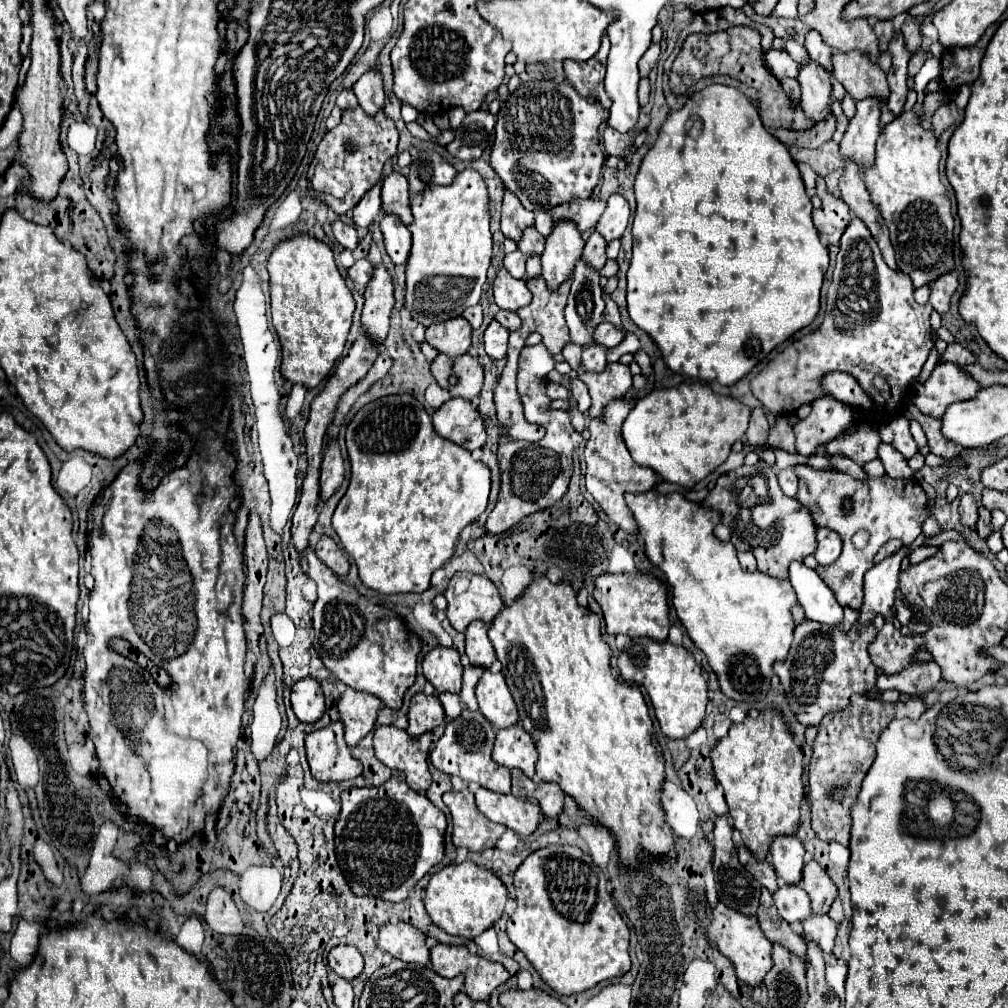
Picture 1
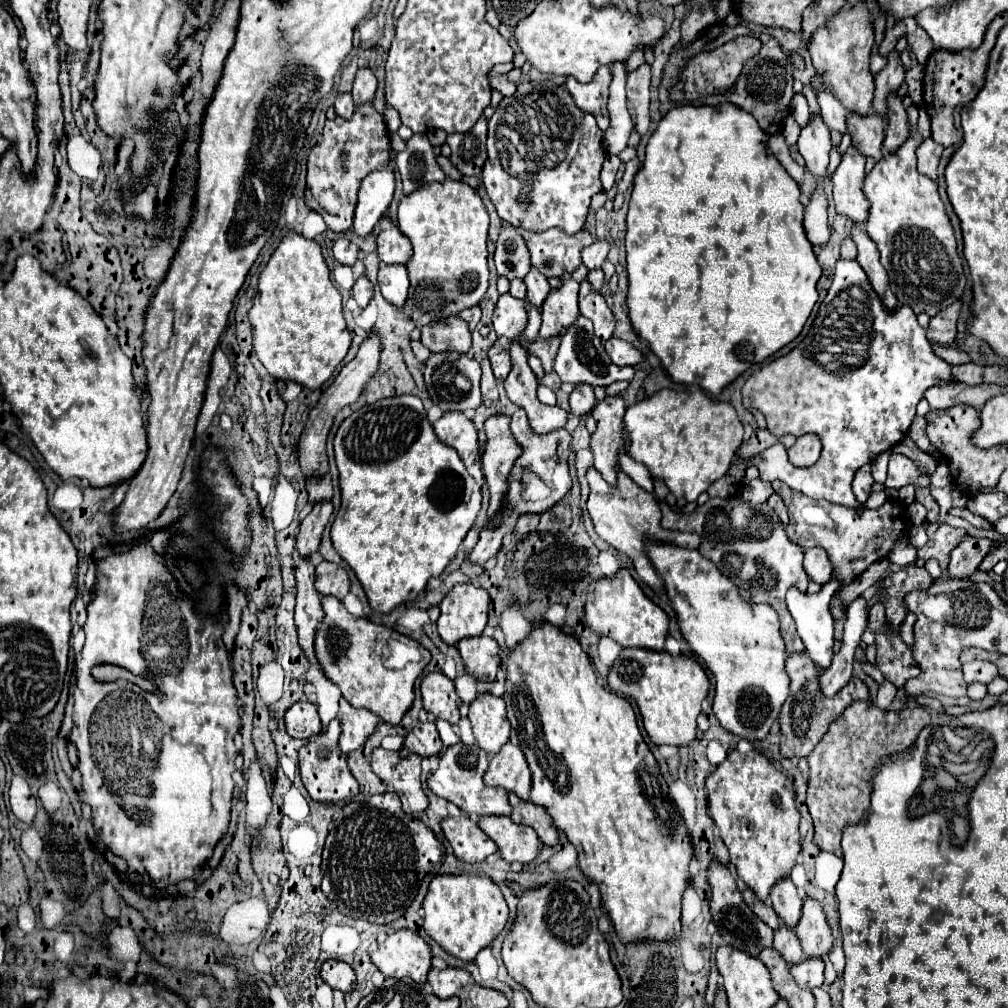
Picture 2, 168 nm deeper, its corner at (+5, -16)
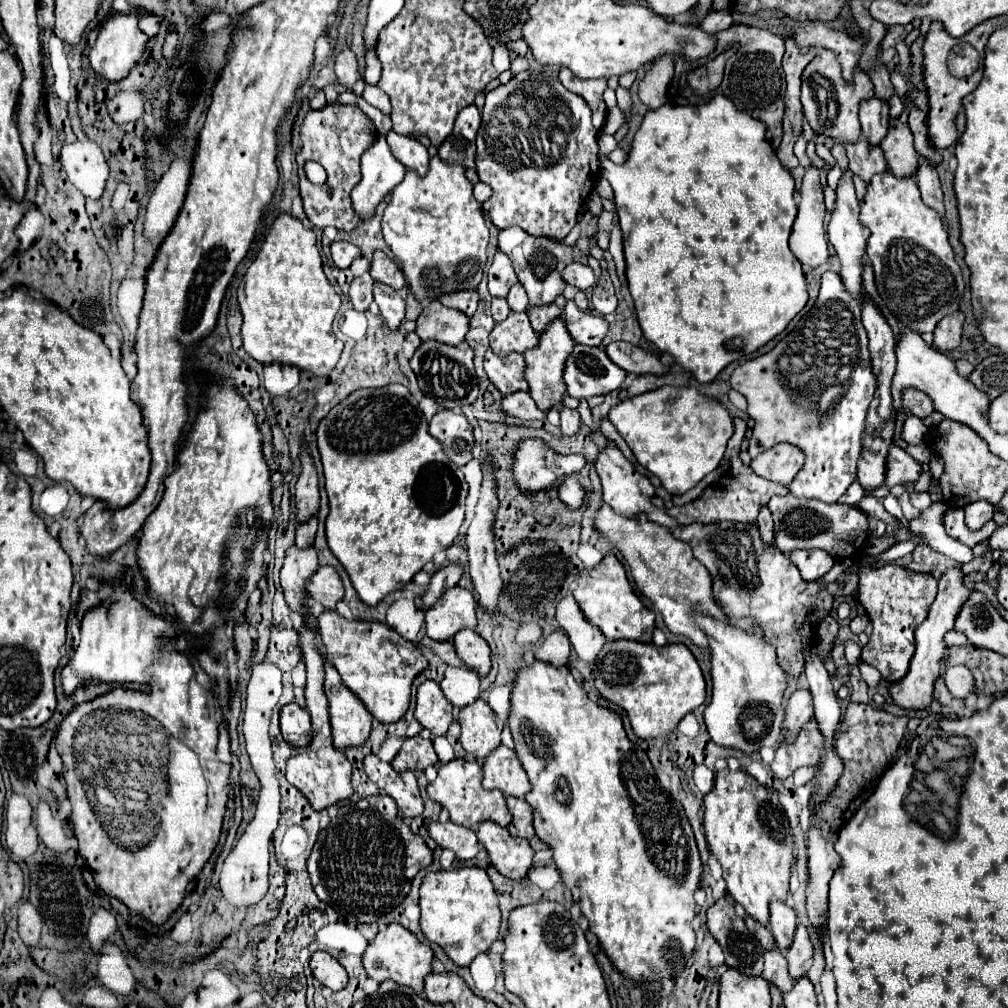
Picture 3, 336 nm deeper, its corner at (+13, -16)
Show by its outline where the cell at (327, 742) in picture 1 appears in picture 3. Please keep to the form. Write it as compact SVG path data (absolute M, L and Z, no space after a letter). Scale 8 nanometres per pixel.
M309 612L309 620L301 622L299 628L299 648L305 658L305 668L307 668L307 684L305 684L305 698L307 698L307 710L311 714L313 722L313 740L309 746L301 748L297 756L287 760L287 780L311 802L315 810L329 808L331 804L337 804L339 800L351 798L353 788L351 788L351 764L345 758L343 752L335 750L331 744L331 724L329 724L329 702L323 692L323 682L325 682L325 666L323 666L323 644L321 636L317 634L317 616Z

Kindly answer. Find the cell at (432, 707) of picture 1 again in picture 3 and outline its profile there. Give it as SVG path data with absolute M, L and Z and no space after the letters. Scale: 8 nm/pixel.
M419 734L413 738L405 738L405 744L399 750L399 754L393 758L391 766L397 772L403 772L403 770L425 770L429 764L435 762L437 754L433 750L433 742Z

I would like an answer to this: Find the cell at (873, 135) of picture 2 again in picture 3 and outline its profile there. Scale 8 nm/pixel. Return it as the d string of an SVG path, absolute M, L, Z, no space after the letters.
M865 138L857 140L857 144L847 144L845 148L849 158L849 170L853 174L859 174L865 182L869 182L875 174L887 170L881 148L869 148L869 144L865 144Z

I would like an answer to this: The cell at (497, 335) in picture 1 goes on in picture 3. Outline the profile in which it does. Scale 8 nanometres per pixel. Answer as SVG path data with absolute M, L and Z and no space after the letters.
M487 350L485 372L487 372L487 378L501 390L503 396L515 390L523 390L523 392L529 390L529 384L525 384L523 354L511 352L509 356L497 356L493 350Z

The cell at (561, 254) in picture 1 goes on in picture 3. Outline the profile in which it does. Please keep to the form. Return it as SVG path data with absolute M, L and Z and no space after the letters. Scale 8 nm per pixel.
M559 316L559 318L551 320L547 324L547 328L541 332L537 348L529 348L529 352L525 352L525 362L527 362L525 378L531 388L531 398L535 400L535 404L541 410L553 408L557 402L561 402L561 398L565 394L565 382L563 382L561 372L563 372L563 364L565 364L565 358L571 352L571 348L573 348L573 338L569 338L569 330L565 328L565 318Z

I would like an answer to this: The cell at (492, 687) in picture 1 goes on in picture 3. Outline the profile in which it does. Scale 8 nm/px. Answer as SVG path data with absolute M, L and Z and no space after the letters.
M475 700L461 708L457 720L461 724L459 740L475 758L487 758L501 744L503 724L487 702Z

